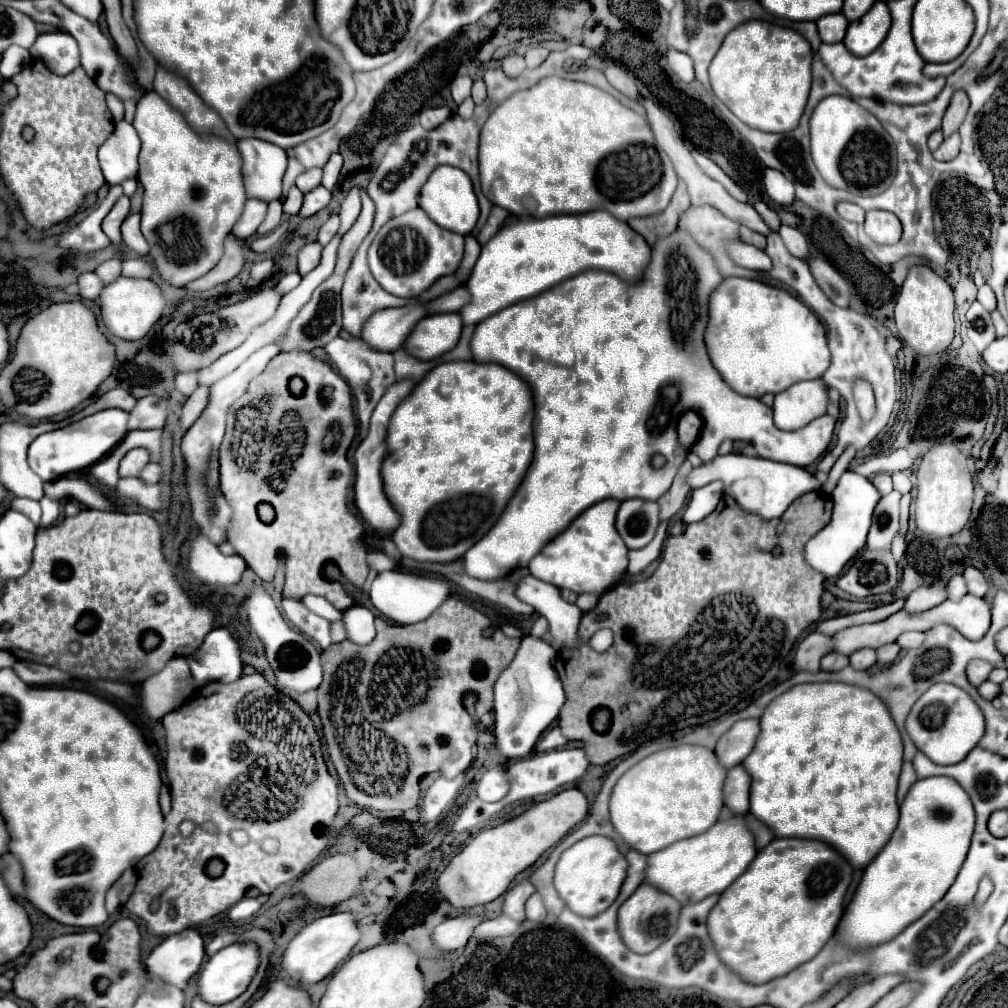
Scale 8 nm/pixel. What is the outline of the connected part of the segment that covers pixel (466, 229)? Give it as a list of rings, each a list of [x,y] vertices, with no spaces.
[[[441,165],[429,175],[427,183],[421,187],[421,193],[419,193],[419,207],[429,215],[431,221],[459,235],[469,235],[479,217],[479,205],[473,193],[471,179],[467,177],[467,173],[463,173],[457,167]]]

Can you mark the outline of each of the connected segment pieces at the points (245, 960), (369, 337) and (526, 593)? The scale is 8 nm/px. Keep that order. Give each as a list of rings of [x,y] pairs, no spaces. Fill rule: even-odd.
[[[235,943],[217,951],[213,957],[209,957],[203,963],[199,971],[197,997],[201,997],[209,1005],[223,1005],[237,999],[251,983],[251,977],[255,975],[257,965],[259,965],[259,951],[255,943]]]
[[[409,303],[399,309],[381,309],[365,321],[361,341],[377,351],[397,351],[421,317],[425,317],[421,303]]]
[[[527,575],[517,585],[517,599],[533,605],[535,611],[549,621],[555,649],[577,645],[577,627],[583,613],[577,605],[561,599],[557,587]]]

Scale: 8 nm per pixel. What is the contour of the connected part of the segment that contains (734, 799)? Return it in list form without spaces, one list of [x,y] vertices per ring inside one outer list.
[[[741,765],[727,771],[723,785],[723,803],[733,815],[745,815],[749,811],[749,775]]]

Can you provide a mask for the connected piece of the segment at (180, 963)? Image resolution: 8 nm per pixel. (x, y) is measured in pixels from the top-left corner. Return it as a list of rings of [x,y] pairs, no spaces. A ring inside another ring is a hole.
[[[185,929],[177,935],[171,935],[167,939],[163,939],[147,957],[145,965],[147,965],[147,971],[153,973],[153,975],[159,975],[163,981],[167,983],[173,983],[177,987],[185,987],[187,981],[199,971],[199,965],[203,963],[203,957],[205,957],[205,951],[203,951],[203,939],[199,935],[197,929]]]

